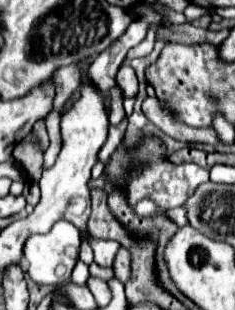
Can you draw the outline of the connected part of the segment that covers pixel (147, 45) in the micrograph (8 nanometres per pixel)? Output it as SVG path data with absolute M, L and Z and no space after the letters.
M150 29L143 42L128 51L126 58L133 59L147 56L153 50L155 40L156 31Z

